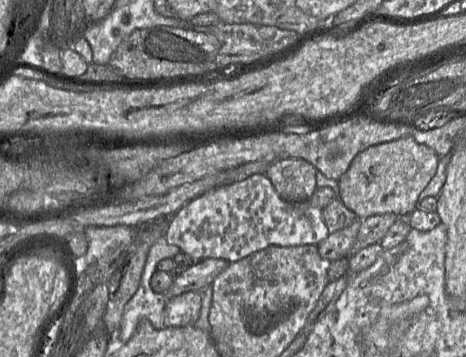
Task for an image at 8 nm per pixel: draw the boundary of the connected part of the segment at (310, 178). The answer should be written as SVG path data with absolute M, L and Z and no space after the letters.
M286 157L274 161L265 175L282 199L304 202L317 189L316 171L311 163L302 158Z

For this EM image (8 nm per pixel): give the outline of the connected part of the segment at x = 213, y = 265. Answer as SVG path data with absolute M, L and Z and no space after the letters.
M205 258L198 260L193 265L187 267L182 273L174 277L174 281L170 289L166 293L160 293L160 294L167 294L167 298L175 297L177 295L181 295L183 293L189 292L189 291L201 291L205 287L212 285L214 279L228 266L229 262L227 260L221 259L221 258Z

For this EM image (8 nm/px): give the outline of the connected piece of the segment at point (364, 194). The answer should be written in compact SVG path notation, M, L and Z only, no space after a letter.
M410 137L370 146L355 156L348 170L337 180L339 198L359 219L386 213L408 217L418 207L419 196L434 177L439 160L440 157L432 148L418 143Z

